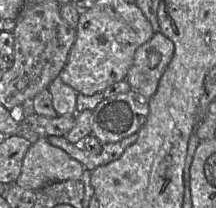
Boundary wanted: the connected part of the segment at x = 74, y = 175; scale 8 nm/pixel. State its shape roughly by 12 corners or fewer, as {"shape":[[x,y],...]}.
{"shape":[[46,136],[24,156],[17,184],[37,191],[81,180],[83,165]]}

